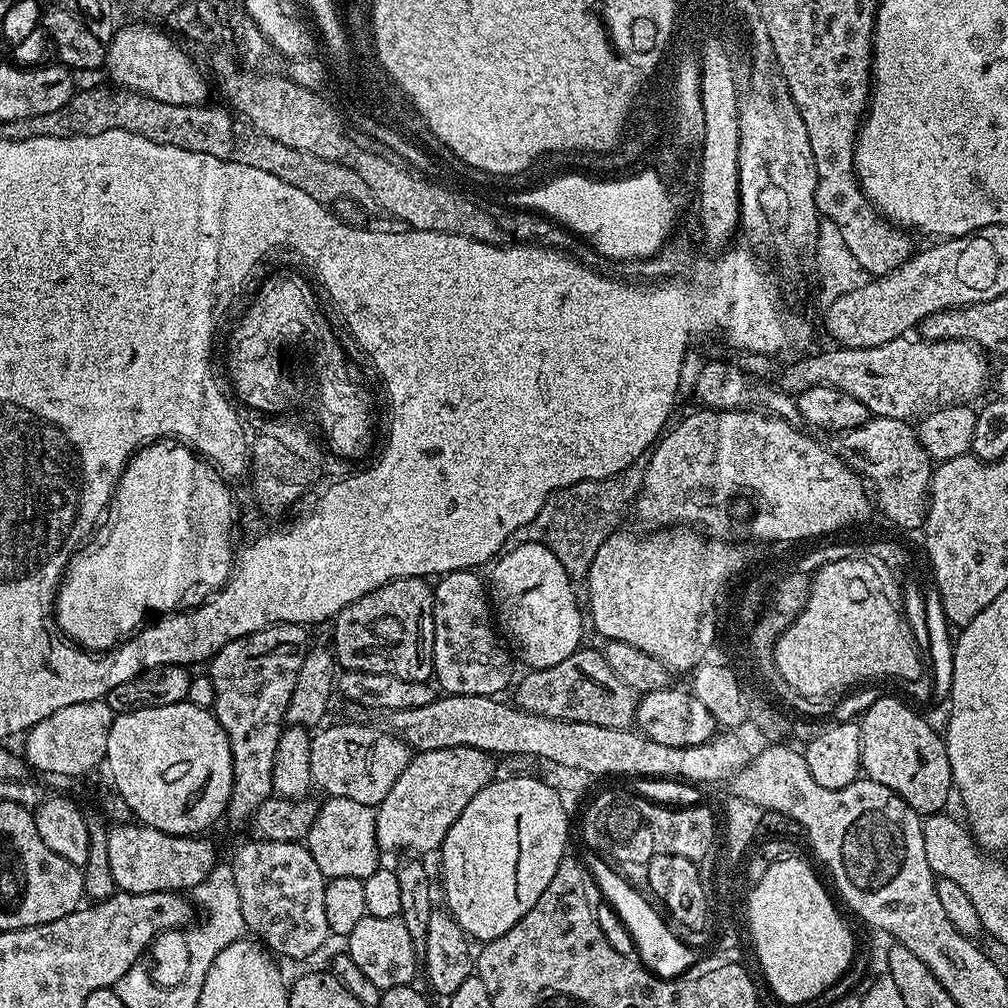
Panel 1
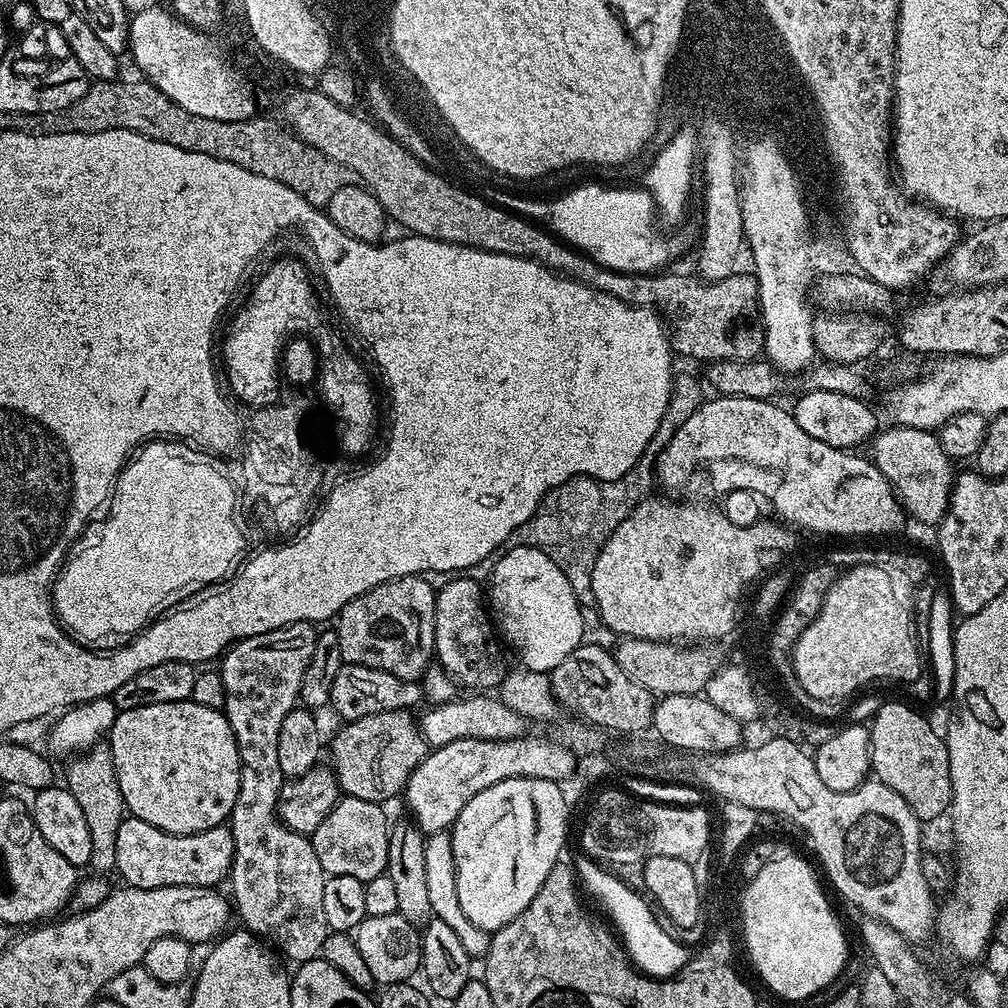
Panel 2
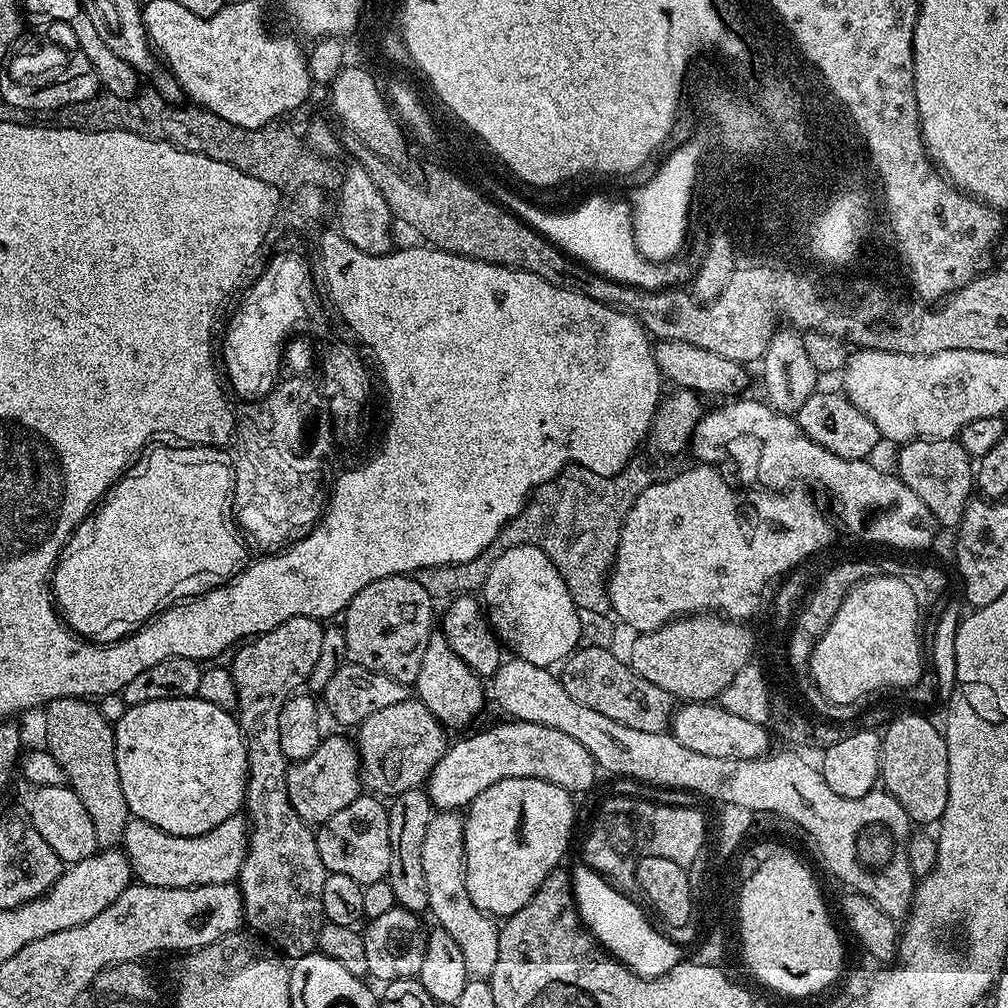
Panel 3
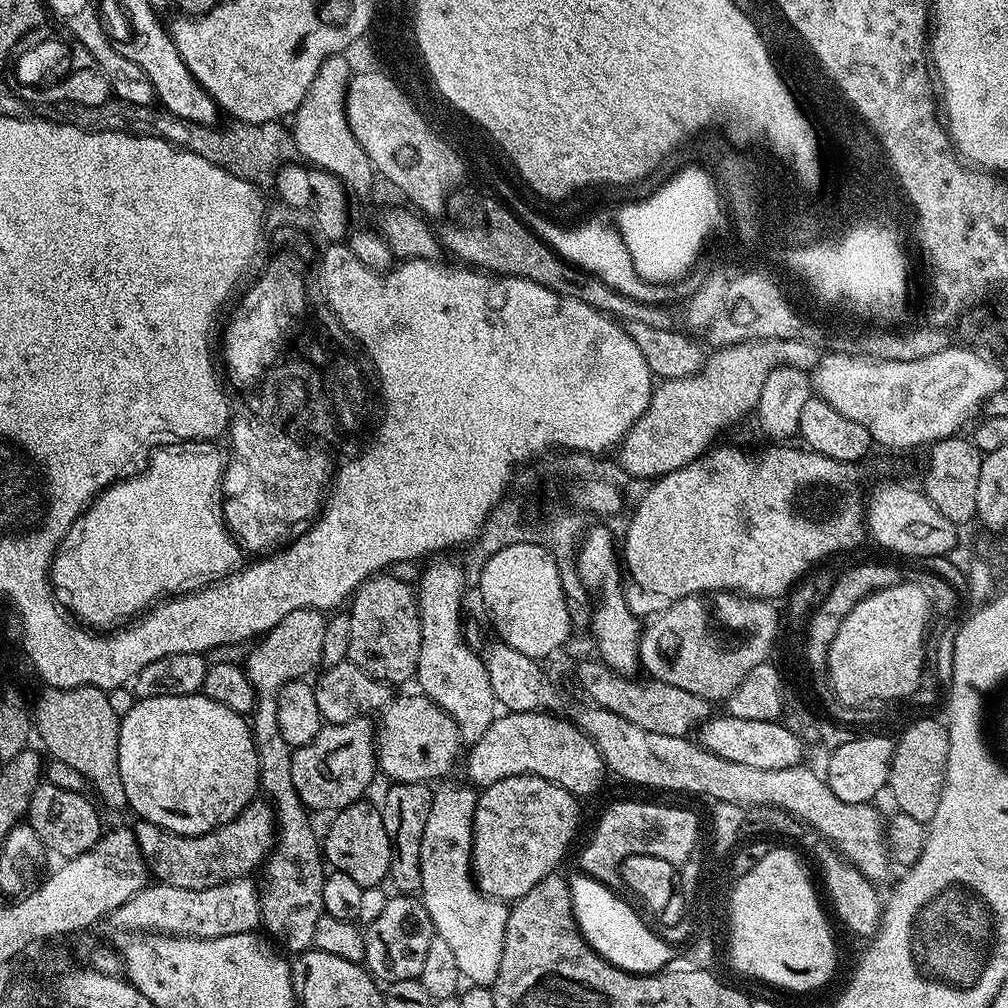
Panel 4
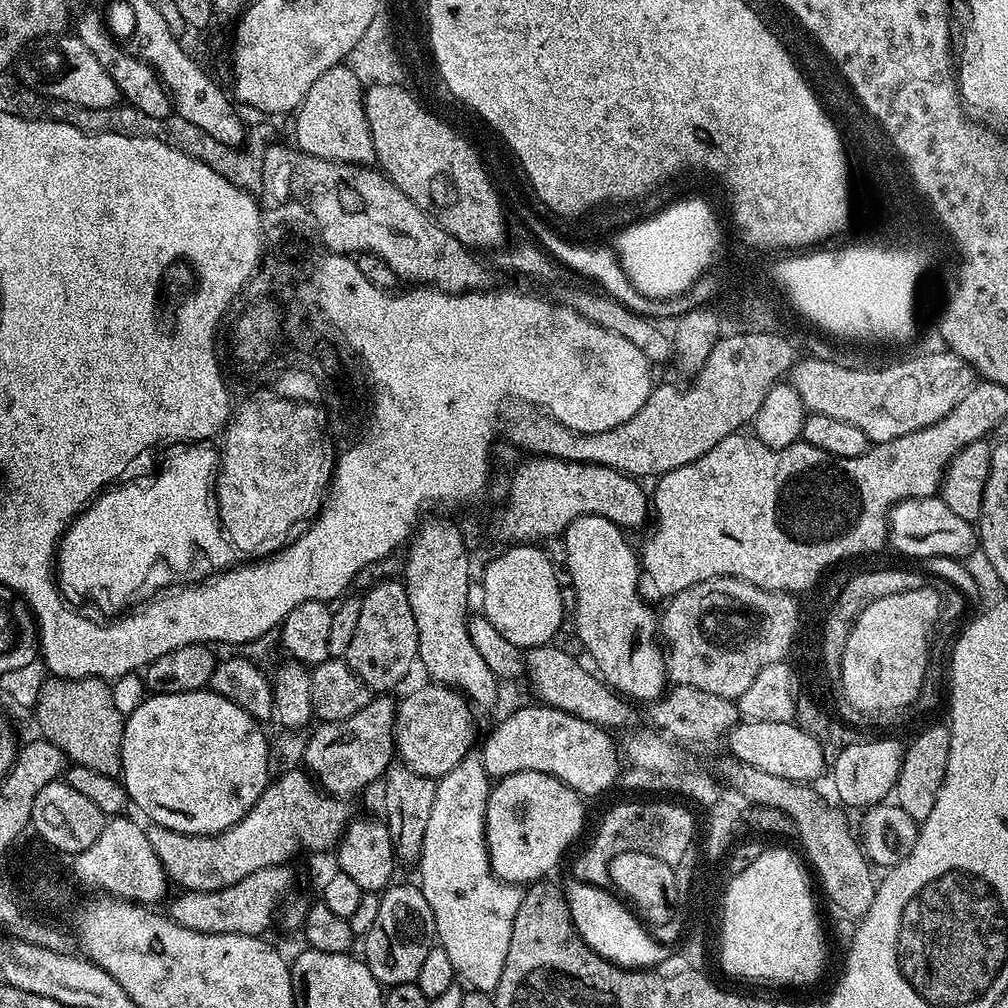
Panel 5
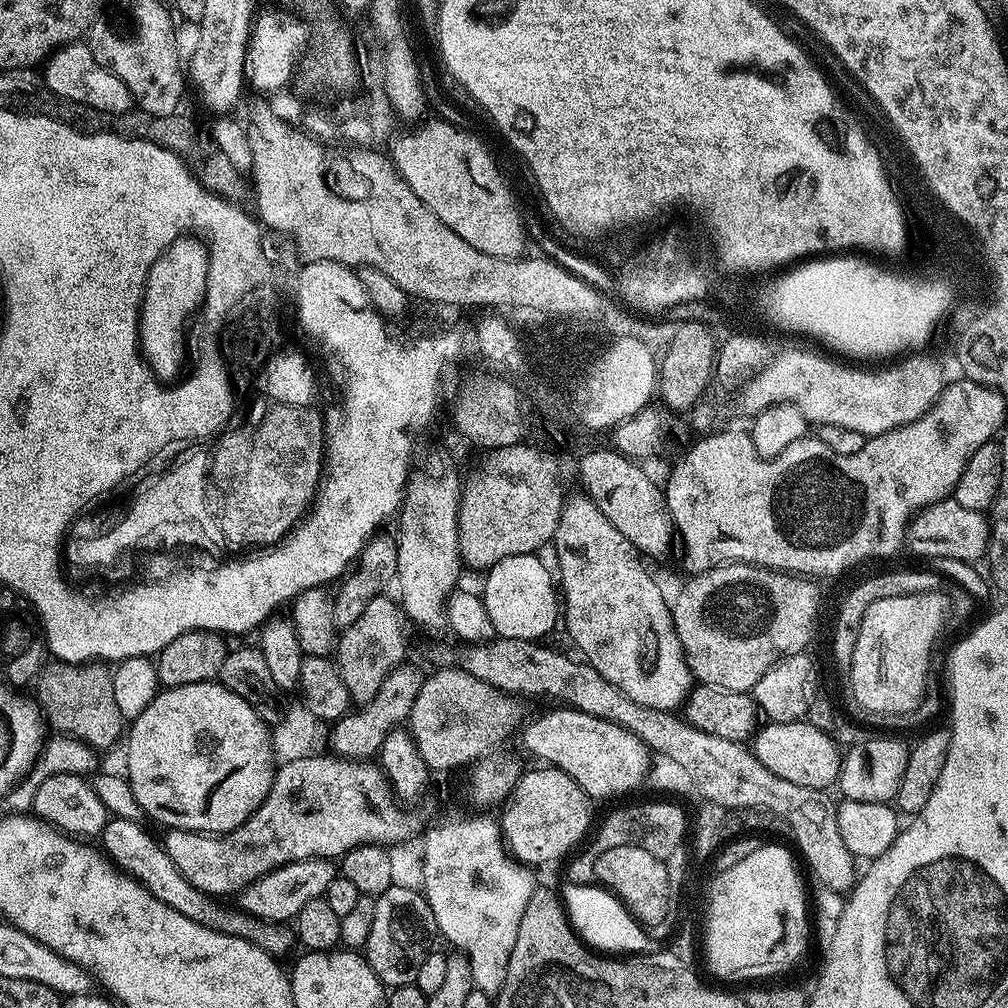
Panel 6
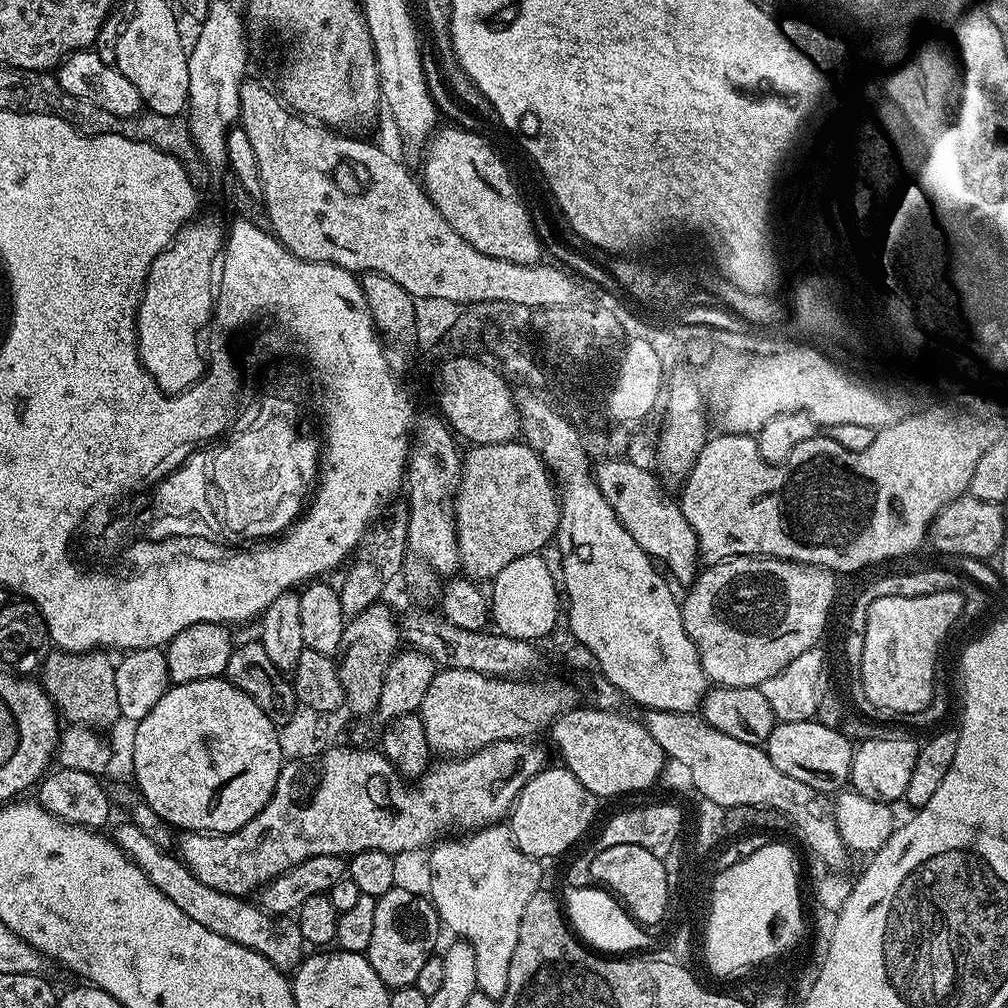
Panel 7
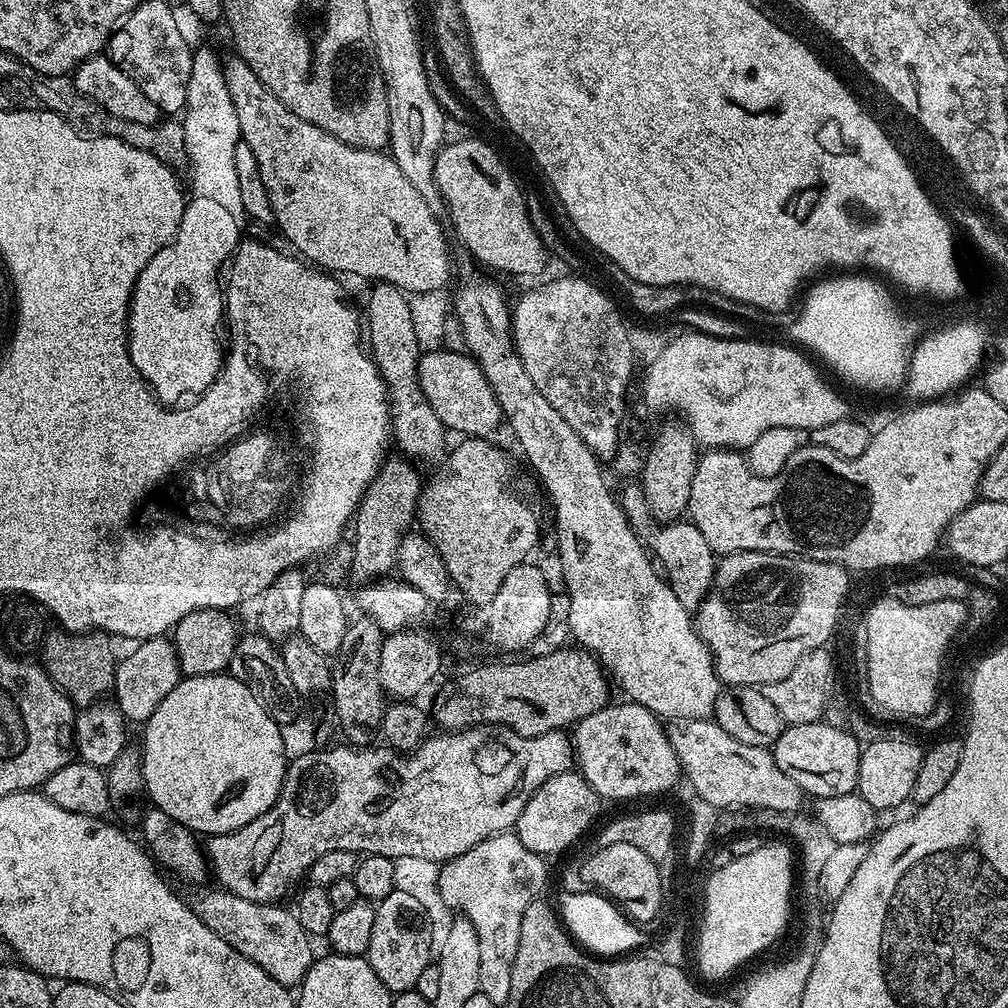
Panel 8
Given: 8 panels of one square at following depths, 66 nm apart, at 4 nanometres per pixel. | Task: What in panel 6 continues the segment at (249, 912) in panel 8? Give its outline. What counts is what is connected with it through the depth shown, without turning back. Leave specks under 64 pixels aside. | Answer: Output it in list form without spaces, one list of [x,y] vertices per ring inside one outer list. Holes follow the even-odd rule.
[[[112,818],[109,819],[102,833],[102,841],[104,840],[103,855],[121,873],[131,877],[145,891],[154,898],[158,898],[158,902],[166,902],[166,906],[186,914],[186,918],[213,927],[217,932],[224,932],[228,936],[240,936],[243,940],[250,940],[267,952],[279,953],[279,948],[284,944],[283,931],[285,929],[281,925],[255,920],[252,916],[247,916],[241,912],[216,914],[213,897],[207,896],[205,892],[194,886],[190,886],[190,882],[186,882],[186,878],[182,878],[182,874],[178,874],[178,866],[174,866],[174,862],[170,862],[170,856],[166,854],[163,843],[157,837],[155,840],[142,825],[135,824],[135,822],[136,820],[132,818]]]

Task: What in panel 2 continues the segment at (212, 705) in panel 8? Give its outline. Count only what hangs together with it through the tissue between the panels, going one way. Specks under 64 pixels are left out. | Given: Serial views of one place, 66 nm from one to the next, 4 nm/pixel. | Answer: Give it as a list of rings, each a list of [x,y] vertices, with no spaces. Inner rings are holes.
[[[190,699],[117,712],[106,744],[112,752],[124,807],[131,815],[142,818],[142,822],[185,836],[219,828],[231,817],[238,798],[240,759],[234,730],[230,730],[230,722],[221,709],[198,706]]]

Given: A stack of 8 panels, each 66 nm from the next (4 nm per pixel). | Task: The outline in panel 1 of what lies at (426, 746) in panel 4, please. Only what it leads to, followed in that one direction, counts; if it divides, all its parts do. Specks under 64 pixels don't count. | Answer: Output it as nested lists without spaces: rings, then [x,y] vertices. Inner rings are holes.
[[[330,724],[321,727],[312,736],[310,774],[313,785],[317,789],[320,787],[328,796],[379,806],[386,794],[390,794],[390,786],[394,786],[402,770],[406,770],[410,759],[408,745],[384,726],[375,728],[372,724]]]

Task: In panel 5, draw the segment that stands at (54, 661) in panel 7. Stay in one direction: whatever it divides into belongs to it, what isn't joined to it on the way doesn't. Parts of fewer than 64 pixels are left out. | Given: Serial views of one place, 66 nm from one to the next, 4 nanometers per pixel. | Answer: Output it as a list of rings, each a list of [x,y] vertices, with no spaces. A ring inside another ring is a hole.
[[[86,674],[82,678],[53,675],[45,679],[38,690],[35,712],[41,737],[58,746],[71,763],[112,777],[121,773],[122,734],[126,717],[115,705],[109,681],[101,680],[96,674]]]

